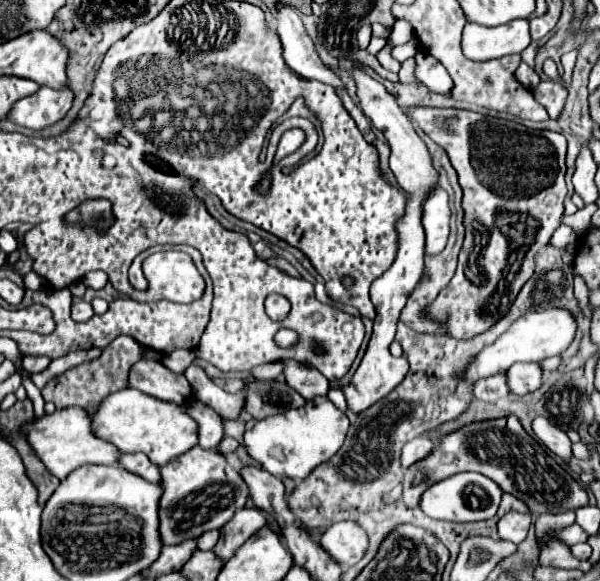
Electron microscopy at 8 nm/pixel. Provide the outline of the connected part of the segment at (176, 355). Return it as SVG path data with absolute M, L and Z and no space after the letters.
M176 350L176 352L172 352L172 354L168 354L168 356L164 356L162 358L162 362L164 362L164 366L168 366L172 372L184 372L186 370L186 366L188 364L192 364L194 362L194 352L190 352L190 350Z

